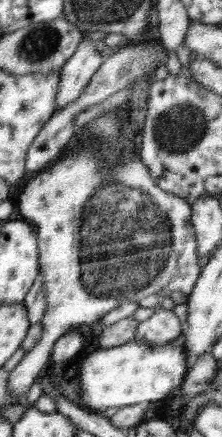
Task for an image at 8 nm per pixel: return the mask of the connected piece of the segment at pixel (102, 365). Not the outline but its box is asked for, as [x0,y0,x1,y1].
[78,335,191,412]

